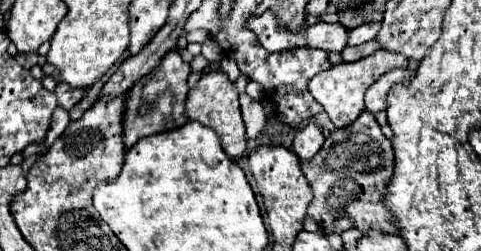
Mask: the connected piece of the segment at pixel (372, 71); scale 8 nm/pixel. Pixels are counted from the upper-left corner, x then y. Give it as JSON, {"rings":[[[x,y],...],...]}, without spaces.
{"rings":[[[377,50],[377,54],[371,54],[367,58],[361,58],[357,62],[341,62],[331,66],[329,70],[323,70],[321,74],[315,74],[313,80],[309,82],[309,92],[313,94],[313,98],[325,108],[325,112],[329,114],[331,122],[337,128],[345,128],[351,122],[357,120],[357,116],[363,112],[363,94],[365,90],[385,72],[395,70],[395,68],[407,68],[407,58],[401,54],[391,54],[387,50]]]}

